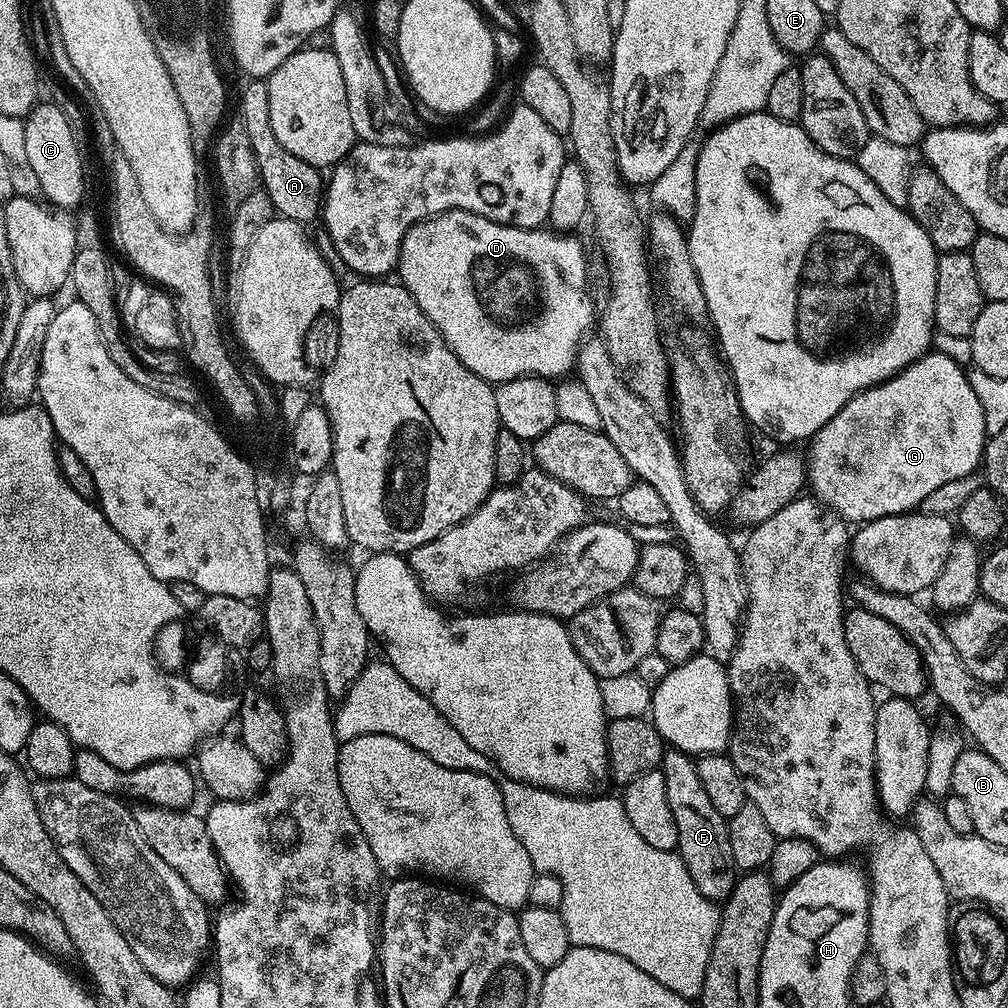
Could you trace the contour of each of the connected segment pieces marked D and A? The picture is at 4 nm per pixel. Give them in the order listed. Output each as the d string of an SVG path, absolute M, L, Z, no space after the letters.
M450 210L432 216L429 220L419 220L412 225L406 238L402 238L398 280L414 298L414 302L418 302L422 314L426 314L426 318L430 318L432 325L442 334L445 342L452 347L456 357L470 370L474 370L474 374L487 380L489 384L495 386L519 376L564 378L575 369L580 345L584 343L586 337L591 333L588 331L594 328L598 320L597 305L592 305L592 300L588 297L587 290L584 289L588 284L587 278L584 277L584 248L574 237L575 235L572 234L561 234L559 231L545 230L543 227L515 228L509 224L499 224L490 218L482 218L478 214L466 210Z
M252 78L240 92L240 112L238 118L246 126L246 134L250 134L250 146L254 146L254 158L257 159L261 174L262 189L270 196L275 211L283 219L296 220L308 226L312 219L319 217L324 202L325 181L321 169L310 162L302 162L302 158L294 158L278 138L274 138L274 126L270 126L270 98L268 82L264 78Z

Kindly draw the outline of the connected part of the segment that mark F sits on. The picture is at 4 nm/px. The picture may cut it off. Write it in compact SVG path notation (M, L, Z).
M668 750L661 760L659 771L666 780L666 802L670 802L670 814L674 814L674 826L678 826L679 852L686 870L690 870L690 878L694 878L694 886L707 900L723 902L734 890L738 879L738 869L734 862L734 854L730 851L730 834L726 817L714 810L710 797L702 782L698 779L696 760L687 752Z

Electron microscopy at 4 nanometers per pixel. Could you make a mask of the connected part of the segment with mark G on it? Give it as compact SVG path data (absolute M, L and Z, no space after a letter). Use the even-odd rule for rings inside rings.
M936 351L925 352L898 375L850 398L850 402L807 441L807 487L815 499L827 504L849 525L859 526L868 520L900 516L919 509L938 486L946 486L946 482L954 482L954 478L973 475L981 467L984 441L988 436L982 402L978 402L978 394L974 394L970 386L966 368L954 357Z

